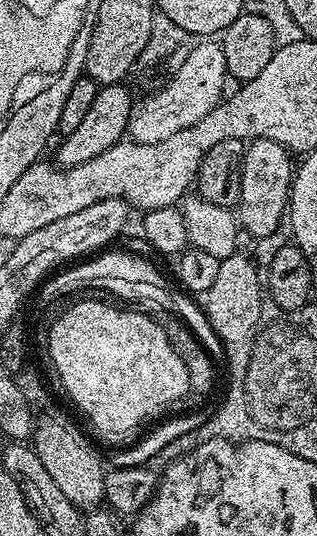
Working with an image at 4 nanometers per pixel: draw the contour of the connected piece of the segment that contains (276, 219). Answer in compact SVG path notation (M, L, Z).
M261 137L249 142L246 146L244 163L240 171L240 199L236 206L236 216L239 226L249 231L256 238L272 235L272 231L276 231L276 227L280 227L280 223L287 216L292 184L292 165L290 169L290 160L292 160L290 150L280 143L272 143L272 139Z

